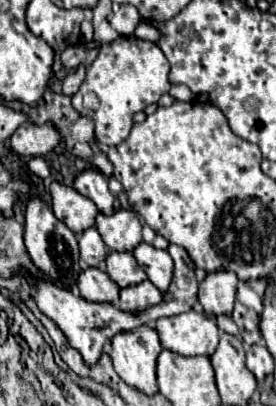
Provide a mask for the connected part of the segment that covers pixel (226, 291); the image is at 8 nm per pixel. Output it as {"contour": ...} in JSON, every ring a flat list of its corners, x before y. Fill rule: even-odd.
{"contour":[[230,271,208,273,208,277,200,283,198,291,198,301,204,315,208,315,210,319,216,319,220,315,230,317,236,299,236,285,238,279]]}

